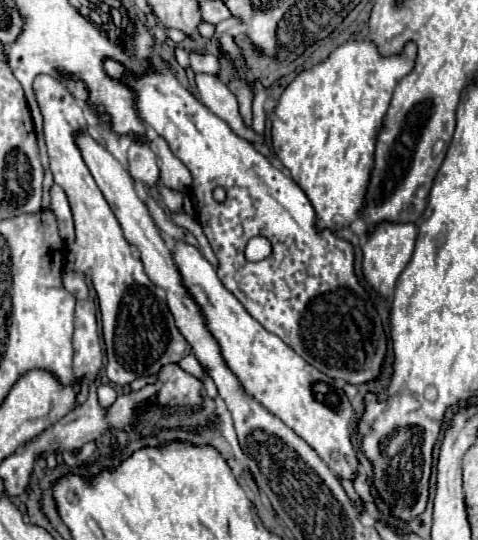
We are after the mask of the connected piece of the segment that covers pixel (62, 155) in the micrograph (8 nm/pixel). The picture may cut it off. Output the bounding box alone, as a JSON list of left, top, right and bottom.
[33,74,191,384]

